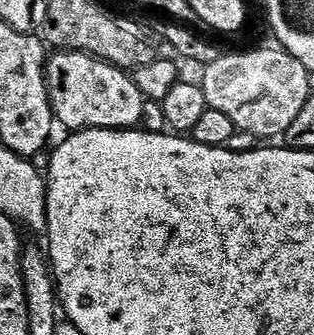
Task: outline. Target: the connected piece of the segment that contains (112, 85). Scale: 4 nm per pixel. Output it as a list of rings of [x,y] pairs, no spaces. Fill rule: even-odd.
[[[62,50],[54,53],[48,59],[47,77],[49,79],[49,99],[53,105],[53,117],[60,125],[62,122],[66,126],[66,131],[131,130],[142,125],[141,117],[145,114],[147,99],[143,96],[143,92],[139,92],[139,88],[126,71],[115,68],[98,58],[93,58],[90,54]]]

